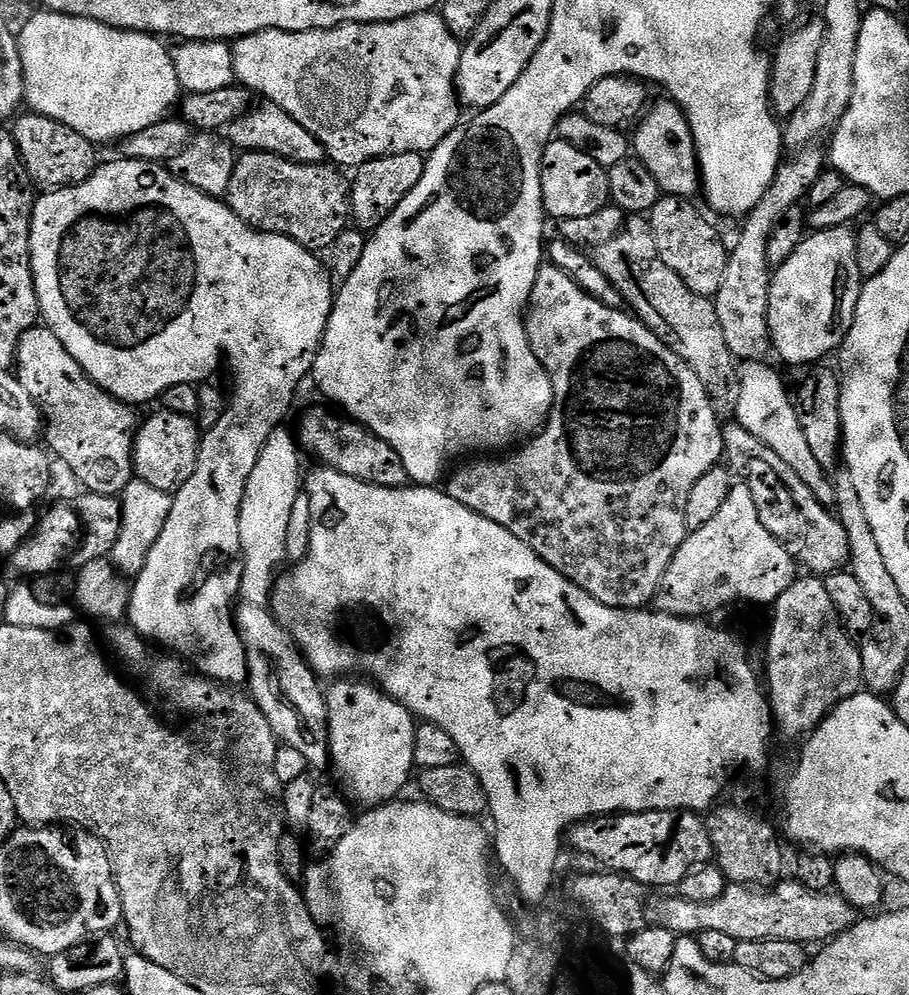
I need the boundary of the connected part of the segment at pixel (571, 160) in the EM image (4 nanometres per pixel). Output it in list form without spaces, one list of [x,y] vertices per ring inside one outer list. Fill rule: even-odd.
[[[553,138],[544,148],[540,163],[540,179],[538,195],[542,207],[553,221],[559,222],[566,218],[582,218],[586,214],[594,214],[604,204],[609,203],[608,174],[604,164],[594,162],[582,150],[574,150],[565,140]]]

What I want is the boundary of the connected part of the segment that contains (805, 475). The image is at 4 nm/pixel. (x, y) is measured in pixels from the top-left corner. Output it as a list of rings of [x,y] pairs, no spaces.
[[[752,362],[747,365],[748,368],[739,373],[738,388],[740,384],[740,393],[736,396],[736,416],[735,419],[754,438],[762,438],[810,490],[822,502],[822,506],[835,509],[836,499],[834,498],[834,480],[829,473],[825,472],[822,466],[818,466],[818,461],[814,459],[814,454],[810,451],[810,446],[806,443],[806,434],[802,434],[802,426],[798,422],[798,414],[793,397],[790,395],[790,388],[784,385],[784,380],[768,365],[768,362]]]

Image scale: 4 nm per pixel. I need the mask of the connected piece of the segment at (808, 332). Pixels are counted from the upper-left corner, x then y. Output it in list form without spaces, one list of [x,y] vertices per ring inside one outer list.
[[[851,227],[822,230],[805,235],[790,258],[781,268],[775,269],[770,286],[768,329],[772,335],[772,348],[788,364],[815,365],[823,356],[837,351],[848,337],[858,306],[862,277],[856,261],[856,233]]]

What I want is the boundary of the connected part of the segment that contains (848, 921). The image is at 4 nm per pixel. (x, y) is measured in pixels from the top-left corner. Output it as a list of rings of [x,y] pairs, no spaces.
[[[785,878],[767,890],[749,888],[747,884],[729,883],[722,898],[714,902],[690,902],[678,894],[664,894],[661,900],[653,899],[650,916],[655,927],[675,932],[677,937],[699,936],[702,930],[715,930],[741,940],[777,940],[798,942],[805,946],[823,945],[852,927],[858,913],[835,891],[815,892],[807,889],[795,878]]]

